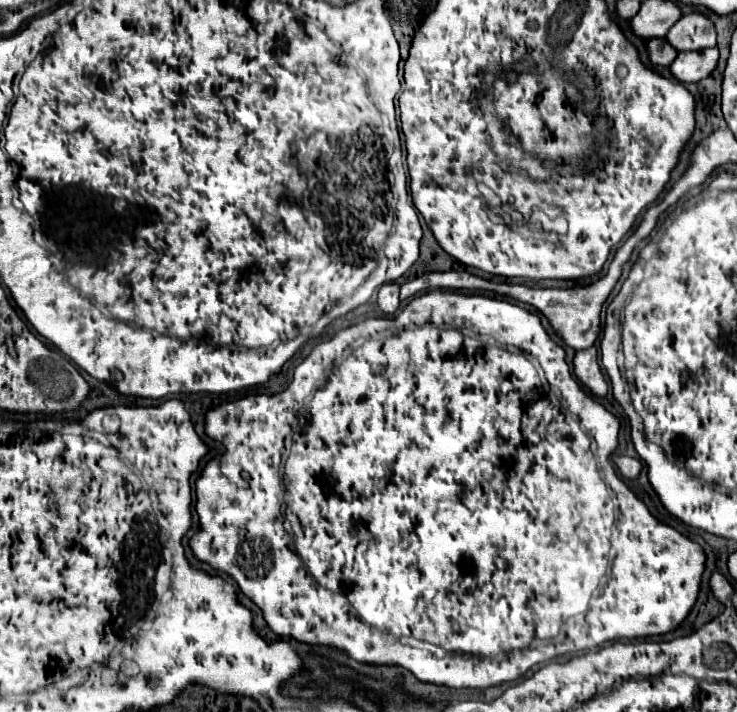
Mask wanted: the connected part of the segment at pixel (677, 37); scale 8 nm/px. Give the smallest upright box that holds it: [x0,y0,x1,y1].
[666,12,716,50]

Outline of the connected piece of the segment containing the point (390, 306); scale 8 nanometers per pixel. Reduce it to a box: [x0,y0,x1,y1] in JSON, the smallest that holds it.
[376,284,400,316]

